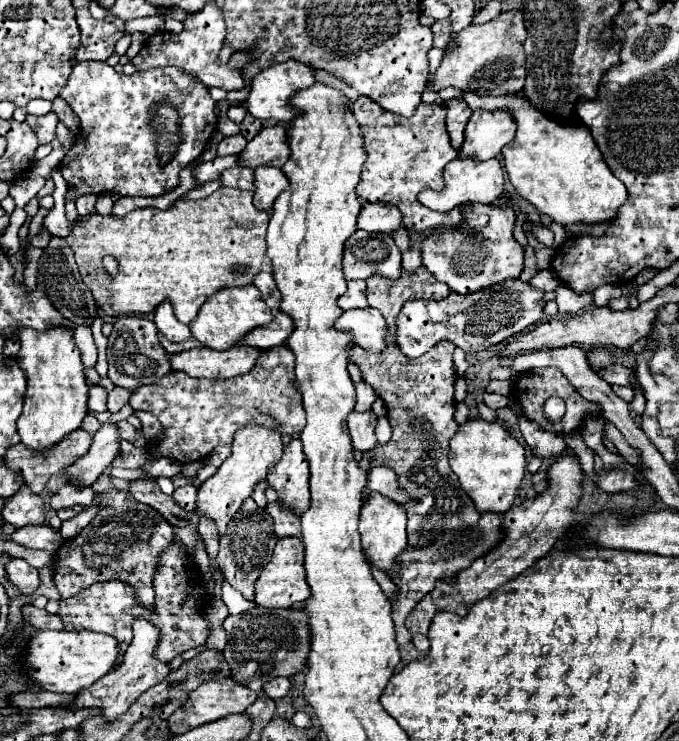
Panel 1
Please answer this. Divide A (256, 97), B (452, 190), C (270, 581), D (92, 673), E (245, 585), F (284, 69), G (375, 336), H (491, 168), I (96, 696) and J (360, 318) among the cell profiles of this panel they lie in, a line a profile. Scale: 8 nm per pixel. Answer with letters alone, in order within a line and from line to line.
A F
B H
C
D
E
G J
I

